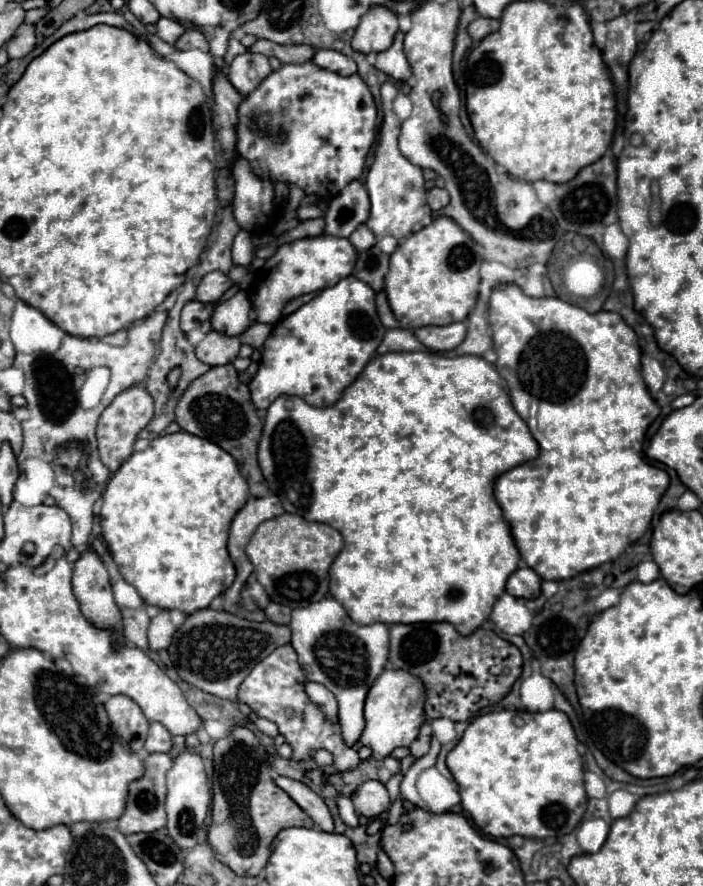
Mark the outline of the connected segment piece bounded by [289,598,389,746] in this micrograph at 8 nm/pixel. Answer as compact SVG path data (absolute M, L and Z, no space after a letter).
M323 598L305 608L295 608L291 614L291 644L299 654L299 664L303 666L311 682L327 686L339 702L339 724L343 730L343 740L353 746L363 732L363 702L371 682L387 666L389 658L389 628L383 622L375 624L355 624L345 608L335 598Z

